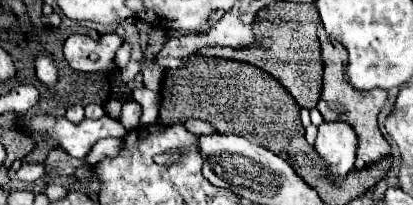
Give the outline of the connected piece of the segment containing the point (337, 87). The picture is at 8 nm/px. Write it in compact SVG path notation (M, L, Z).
M318 28L318 40L320 40L320 48L322 48L322 60L324 60L324 86L322 86L322 96L320 96L316 108L326 122L342 120L354 128L354 132L358 136L354 168L356 170L368 168L368 164L376 164L390 154L390 144L386 142L386 138L382 136L382 132L378 128L378 114L380 114L388 94L386 94L386 90L378 90L378 88L370 90L370 92L354 90L346 76L346 58L348 58L346 48L338 40L328 36L324 32L324 28Z

